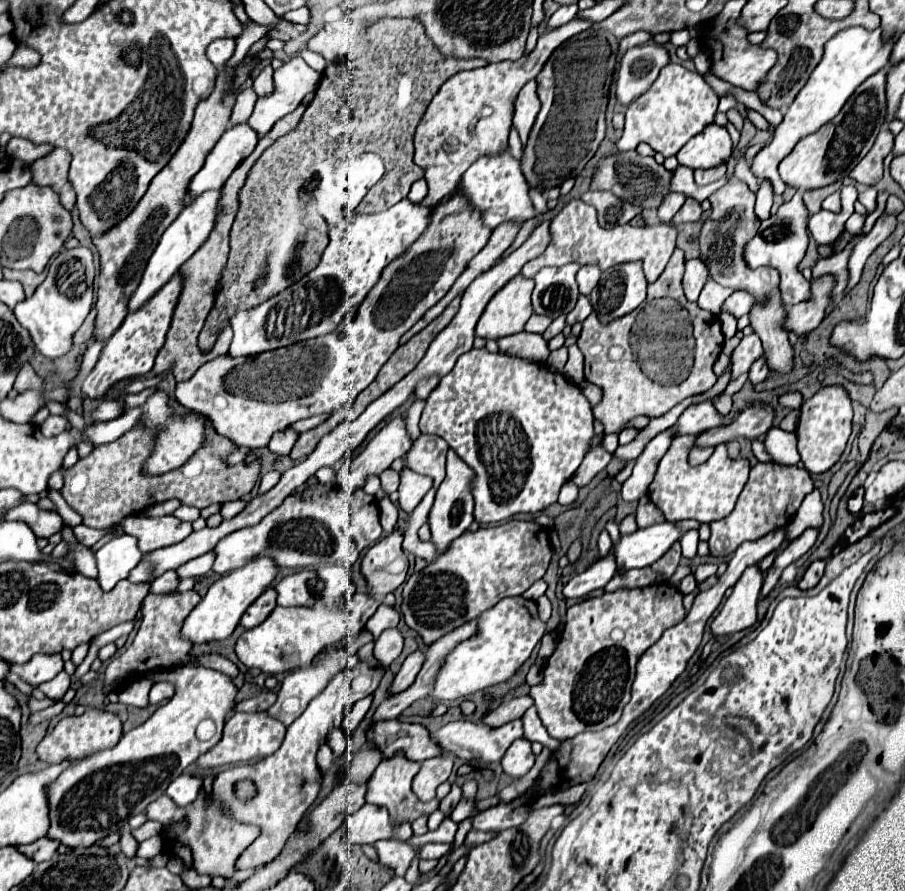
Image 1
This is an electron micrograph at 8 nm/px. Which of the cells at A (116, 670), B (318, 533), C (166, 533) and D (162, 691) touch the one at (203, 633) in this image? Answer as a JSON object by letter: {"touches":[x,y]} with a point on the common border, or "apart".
{"A":{"touches":[183,622]},"B":{"touches":[252,561]},"C":"apart","D":"apart"}

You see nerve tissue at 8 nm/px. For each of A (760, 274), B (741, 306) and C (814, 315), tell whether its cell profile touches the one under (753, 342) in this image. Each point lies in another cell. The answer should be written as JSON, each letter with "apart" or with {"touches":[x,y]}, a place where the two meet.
{"A":{"touches":[760,341]},"B":"apart","C":"apart"}

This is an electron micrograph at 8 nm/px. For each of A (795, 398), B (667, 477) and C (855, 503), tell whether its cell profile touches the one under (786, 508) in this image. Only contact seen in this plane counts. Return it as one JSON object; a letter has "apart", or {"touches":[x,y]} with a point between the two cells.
{"A":"apart","B":{"touches":[736,501]},"C":"apart"}

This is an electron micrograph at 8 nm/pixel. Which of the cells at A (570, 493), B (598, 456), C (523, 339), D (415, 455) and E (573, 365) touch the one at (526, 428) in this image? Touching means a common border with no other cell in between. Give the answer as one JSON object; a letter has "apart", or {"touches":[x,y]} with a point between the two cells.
{"A":{"touches":[560,488]},"B":{"touches":[579,464]},"C":{"touches":[521,357]},"D":{"touches":[437,435]},"E":{"touches":[569,379]}}

